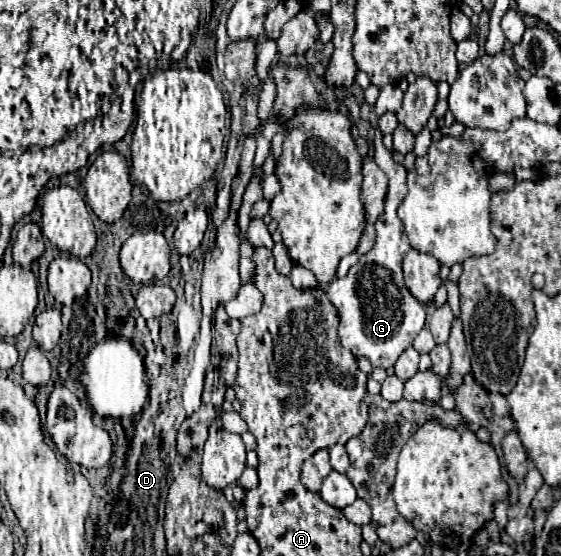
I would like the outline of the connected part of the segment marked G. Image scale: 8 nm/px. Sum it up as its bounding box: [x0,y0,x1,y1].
[326,132,426,369]

